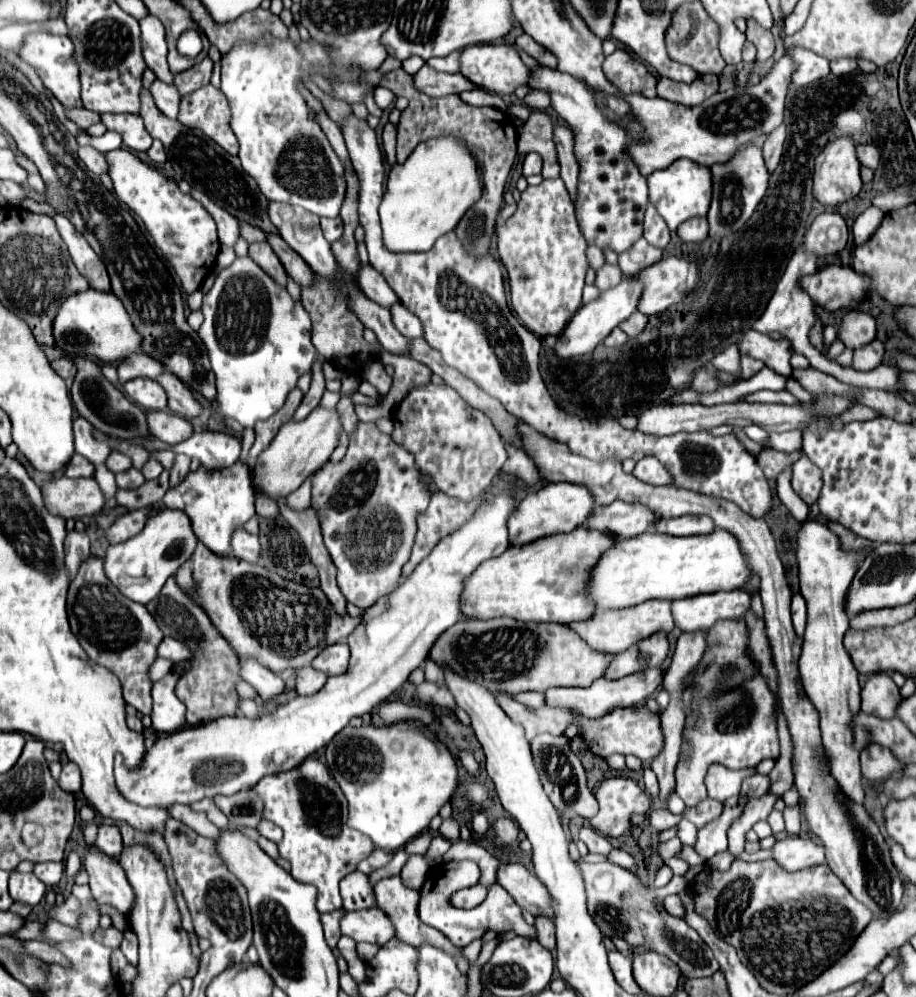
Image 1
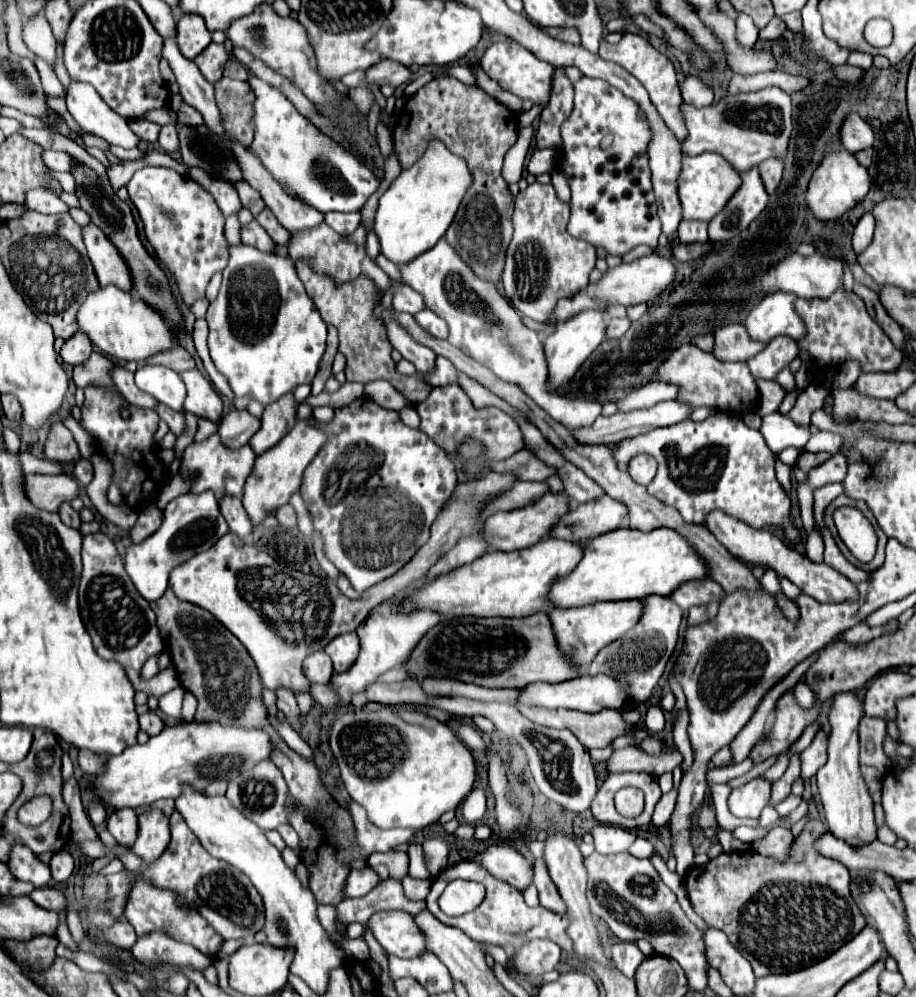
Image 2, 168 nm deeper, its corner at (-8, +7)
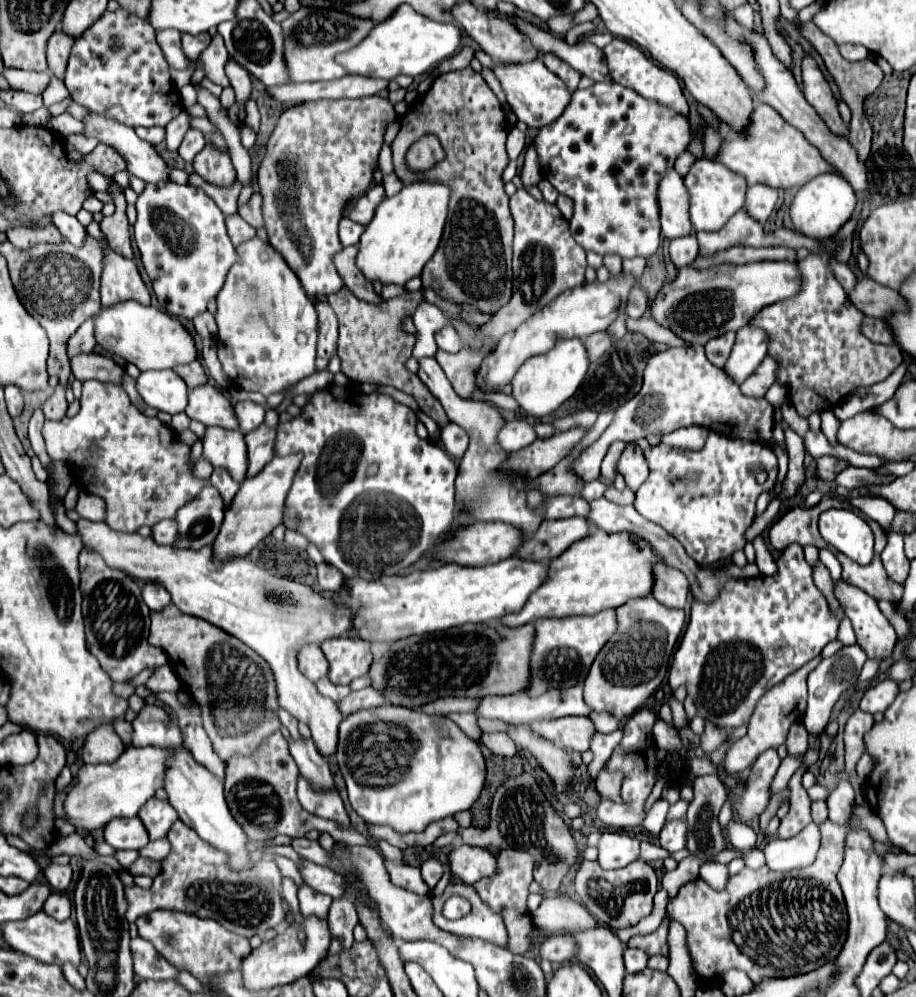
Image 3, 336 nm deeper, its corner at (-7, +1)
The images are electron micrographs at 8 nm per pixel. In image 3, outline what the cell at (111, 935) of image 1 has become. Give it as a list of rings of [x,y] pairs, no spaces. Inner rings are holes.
[[[132,938],[132,956],[134,956],[134,972],[142,980],[170,980],[178,974],[178,970],[160,956],[152,944],[144,938]]]

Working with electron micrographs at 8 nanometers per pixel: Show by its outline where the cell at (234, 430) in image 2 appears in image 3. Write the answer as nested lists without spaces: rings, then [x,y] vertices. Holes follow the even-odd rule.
[[[252,400],[238,402],[234,408],[236,408],[236,416],[238,416],[238,422],[240,422],[240,432],[242,434],[258,428],[264,422],[264,412],[266,410]]]

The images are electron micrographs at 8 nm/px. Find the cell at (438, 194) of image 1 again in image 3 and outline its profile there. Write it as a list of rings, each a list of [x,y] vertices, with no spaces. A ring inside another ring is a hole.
[[[416,182],[404,186],[396,196],[384,198],[376,208],[372,222],[366,226],[356,264],[360,272],[370,280],[382,284],[400,284],[404,286],[410,278],[420,276],[424,264],[434,256],[438,242],[442,238],[446,212],[448,212],[450,188],[444,184]]]

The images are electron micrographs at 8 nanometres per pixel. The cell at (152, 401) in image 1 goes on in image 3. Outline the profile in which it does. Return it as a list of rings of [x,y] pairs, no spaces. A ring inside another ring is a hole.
[[[148,370],[138,378],[138,394],[156,410],[178,414],[188,404],[188,386],[174,370]]]

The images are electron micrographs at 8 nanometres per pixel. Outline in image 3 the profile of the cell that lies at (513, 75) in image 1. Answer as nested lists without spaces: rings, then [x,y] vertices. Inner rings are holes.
[[[478,50],[474,54],[484,66],[492,68],[492,72],[498,76],[504,92],[506,92],[506,98],[508,98],[508,104],[512,106],[516,118],[524,124],[528,124],[530,128],[542,128],[542,126],[548,126],[552,124],[562,112],[564,108],[570,104],[570,96],[572,92],[568,92],[568,86],[554,74],[550,72],[542,58],[538,60],[532,60],[532,62],[526,62],[526,64],[506,64],[506,66],[496,66],[492,62],[492,58]]]

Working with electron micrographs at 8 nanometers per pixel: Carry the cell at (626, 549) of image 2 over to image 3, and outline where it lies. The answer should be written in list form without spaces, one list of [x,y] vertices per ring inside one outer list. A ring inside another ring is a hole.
[[[604,530],[590,532],[584,540],[578,540],[564,552],[564,556],[550,562],[548,580],[540,584],[528,598],[528,604],[512,616],[502,616],[500,622],[510,628],[534,622],[538,618],[566,618],[580,614],[598,614],[608,608],[618,608],[632,598],[648,596],[654,584],[652,566],[658,558],[646,546],[646,542],[622,532],[608,534]]]

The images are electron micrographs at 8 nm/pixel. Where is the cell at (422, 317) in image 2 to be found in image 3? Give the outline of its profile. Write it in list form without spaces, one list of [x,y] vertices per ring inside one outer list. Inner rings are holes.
[[[450,326],[442,328],[442,330],[436,334],[436,344],[438,344],[438,348],[444,350],[444,352],[458,352],[458,350],[462,348],[460,336],[458,336],[456,330],[450,328]]]

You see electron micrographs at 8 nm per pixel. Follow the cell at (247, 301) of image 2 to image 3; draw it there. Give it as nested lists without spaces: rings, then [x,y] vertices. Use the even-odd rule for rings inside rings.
[[[254,236],[254,240],[248,240],[236,248],[238,260],[232,264],[226,284],[216,296],[218,312],[218,358],[222,362],[224,372],[228,378],[236,380],[244,390],[254,390],[264,396],[270,396],[274,392],[280,392],[302,378],[316,372],[314,360],[316,360],[316,308],[314,302],[308,300],[298,276],[288,268],[286,260],[276,252],[268,242]]]

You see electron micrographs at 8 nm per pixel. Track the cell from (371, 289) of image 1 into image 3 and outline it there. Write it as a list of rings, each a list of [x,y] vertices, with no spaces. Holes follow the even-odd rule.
[[[422,302],[414,316],[414,326],[416,326],[416,346],[414,346],[414,358],[420,359],[424,356],[434,356],[436,354],[436,342],[434,334],[442,326],[452,326],[452,320],[448,320],[442,310],[430,302]]]

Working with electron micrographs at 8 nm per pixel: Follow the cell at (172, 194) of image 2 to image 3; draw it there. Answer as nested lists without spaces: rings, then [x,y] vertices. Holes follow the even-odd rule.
[[[176,182],[168,184],[148,184],[146,190],[138,196],[136,202],[138,220],[134,224],[136,246],[142,256],[144,270],[152,282],[152,290],[160,302],[160,306],[174,316],[182,316],[192,320],[194,316],[206,312],[208,302],[222,290],[226,274],[236,260],[236,250],[226,234],[224,214],[216,206],[216,202],[204,194],[198,186],[182,186]]]

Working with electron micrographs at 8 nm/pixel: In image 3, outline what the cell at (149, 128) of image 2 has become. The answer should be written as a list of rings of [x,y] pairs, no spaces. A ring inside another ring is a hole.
[[[138,127],[136,129],[136,134],[143,140],[148,141],[149,143],[155,146],[164,141],[165,129],[161,127]]]

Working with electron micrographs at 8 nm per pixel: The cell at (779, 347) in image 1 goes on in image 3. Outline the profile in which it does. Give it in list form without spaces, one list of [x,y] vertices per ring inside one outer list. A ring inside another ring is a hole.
[[[726,332],[718,338],[712,338],[708,344],[706,344],[706,356],[712,364],[716,366],[724,366],[728,356],[730,356],[730,350],[732,350],[732,344],[734,344],[734,332]]]

